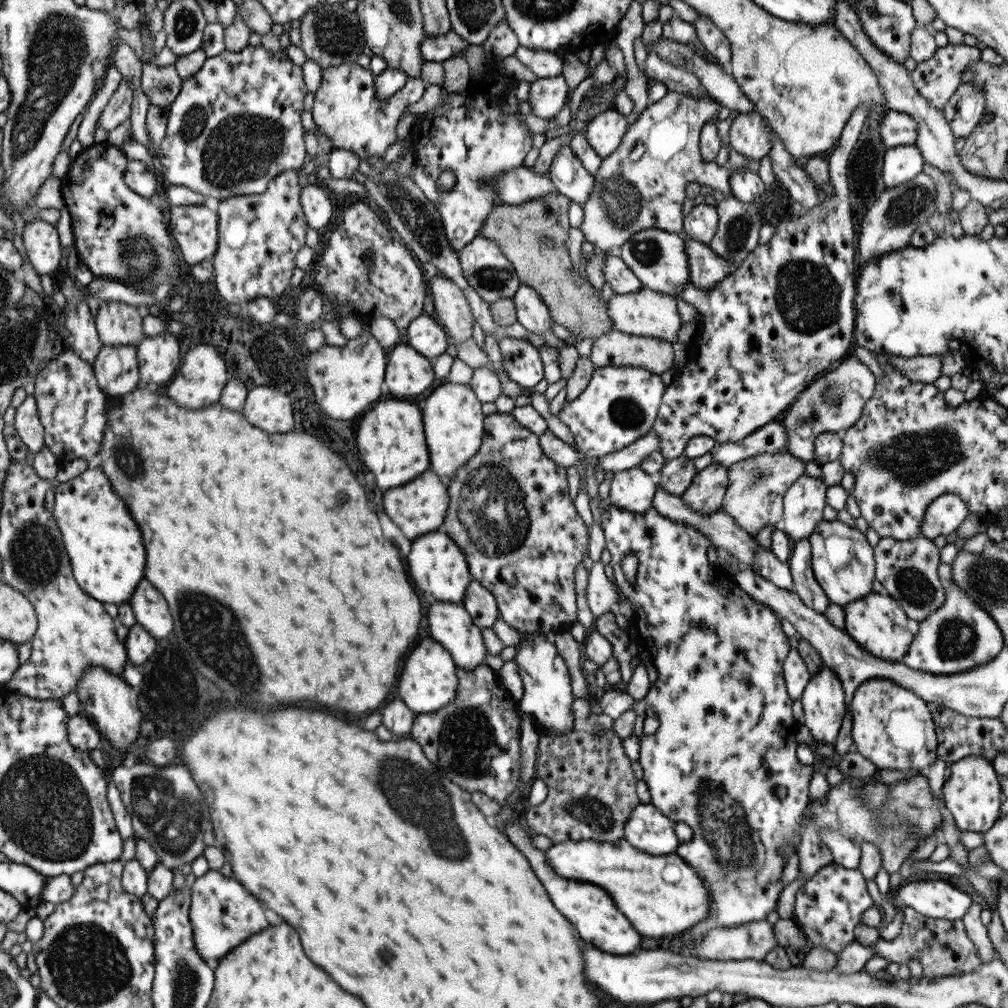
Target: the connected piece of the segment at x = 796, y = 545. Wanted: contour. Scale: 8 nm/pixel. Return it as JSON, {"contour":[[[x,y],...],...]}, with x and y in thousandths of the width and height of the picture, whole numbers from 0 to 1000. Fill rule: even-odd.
{"contour":[[[795,535],[785,539],[782,563],[787,576],[786,585],[798,601],[807,604],[811,609],[817,610],[823,596],[808,574],[804,561],[803,537]]]}

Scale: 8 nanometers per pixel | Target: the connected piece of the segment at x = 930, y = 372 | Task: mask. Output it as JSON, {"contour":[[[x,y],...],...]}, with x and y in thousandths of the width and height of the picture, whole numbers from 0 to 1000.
{"contour":[[[935,352],[907,353],[904,355],[886,354],[881,355],[881,360],[893,370],[896,370],[906,379],[924,381],[933,373]]]}

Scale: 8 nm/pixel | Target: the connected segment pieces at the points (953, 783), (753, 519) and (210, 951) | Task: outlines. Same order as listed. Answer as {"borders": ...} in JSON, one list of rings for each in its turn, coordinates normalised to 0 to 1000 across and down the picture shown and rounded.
{"borders":[[[[955,751],[941,759],[941,770],[934,782],[934,794],[941,805],[943,812],[951,823],[969,825],[981,823],[992,811],[994,792],[991,780],[991,770],[985,764],[984,757],[973,751]]],[[[781,447],[750,450],[724,460],[720,464],[721,480],[714,506],[720,508],[744,532],[749,532],[762,520],[771,523],[776,513],[776,492],[783,481],[798,470],[797,460],[798,457]]],[[[205,863],[189,878],[187,912],[195,946],[211,957],[244,931],[263,923],[267,918],[253,890],[233,872],[209,863]]]]}

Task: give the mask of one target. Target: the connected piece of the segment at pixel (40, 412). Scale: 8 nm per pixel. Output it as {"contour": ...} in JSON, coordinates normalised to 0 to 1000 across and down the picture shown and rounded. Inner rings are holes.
{"contour":[[[70,346],[58,349],[58,352],[35,372],[33,385],[32,393],[36,399],[37,413],[43,424],[43,440],[52,448],[56,457],[64,460],[74,454],[82,454],[89,461],[93,460],[96,447],[100,444],[100,434],[105,422],[105,399],[108,395],[97,384],[91,363],[80,357]]]}

